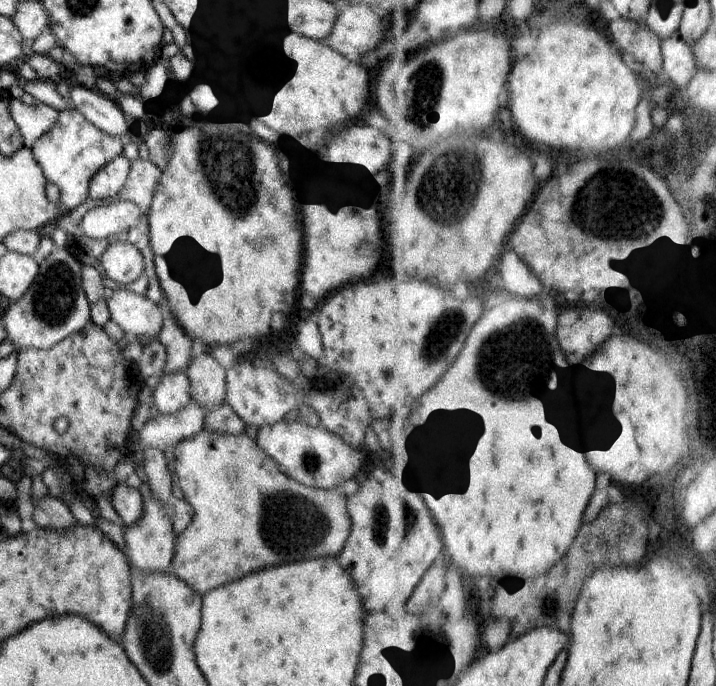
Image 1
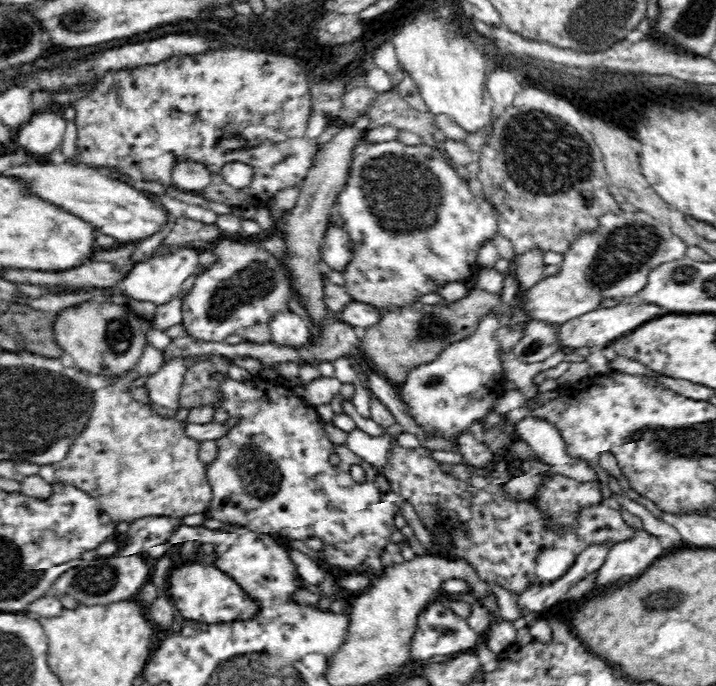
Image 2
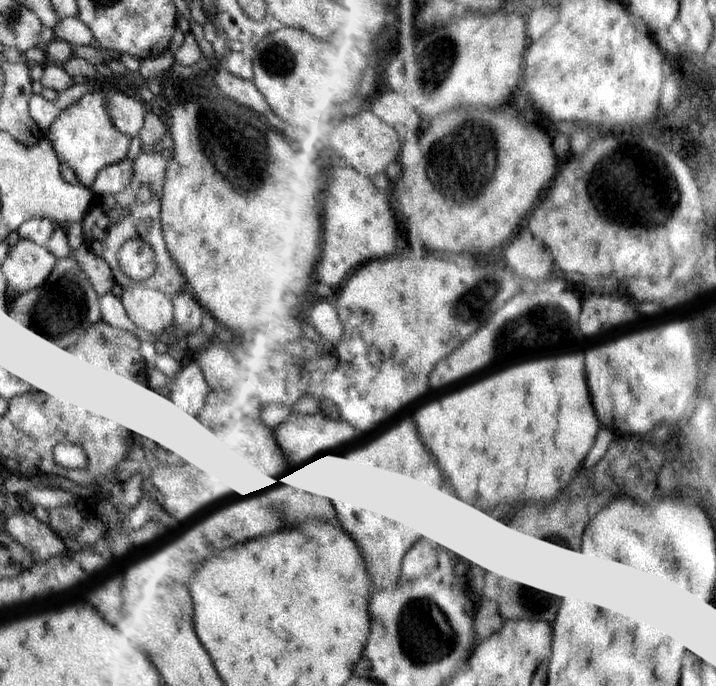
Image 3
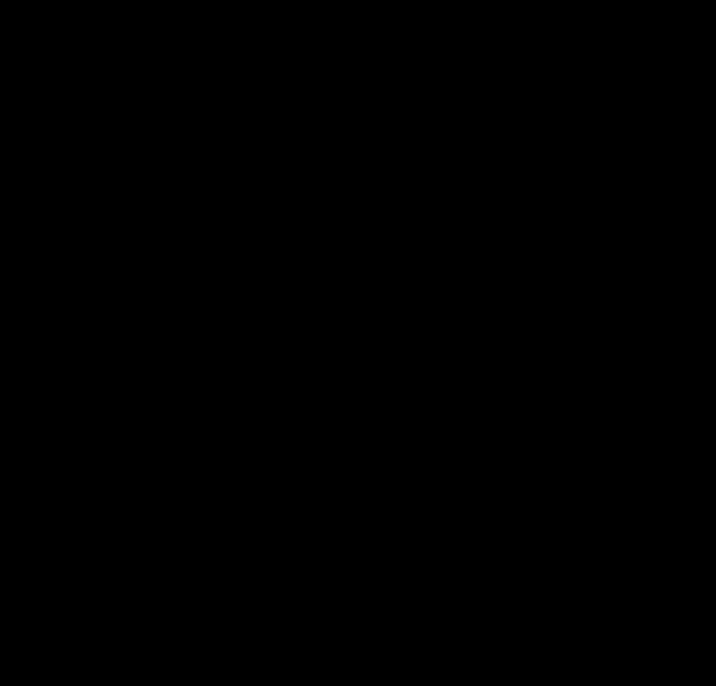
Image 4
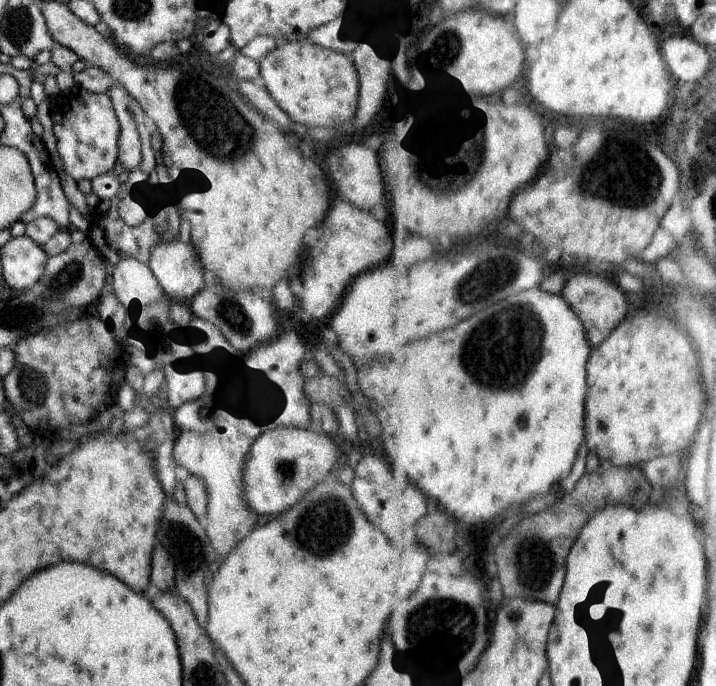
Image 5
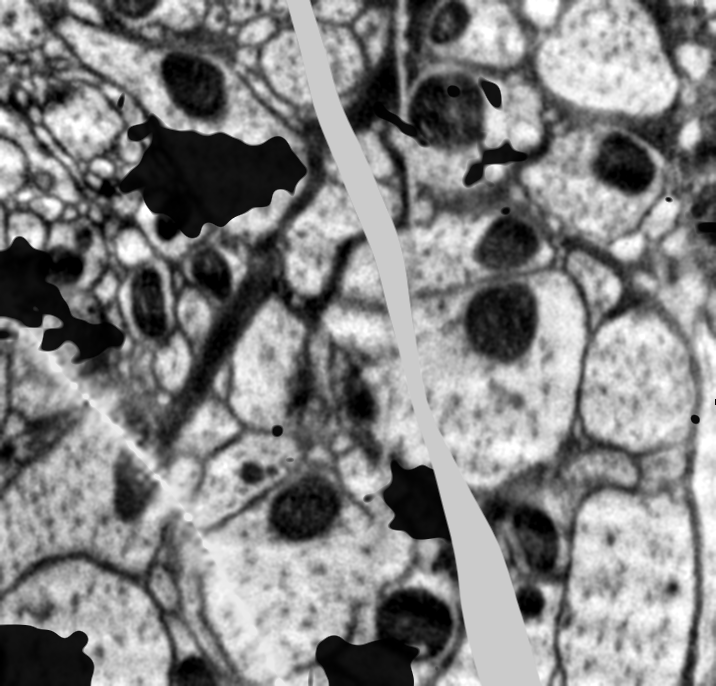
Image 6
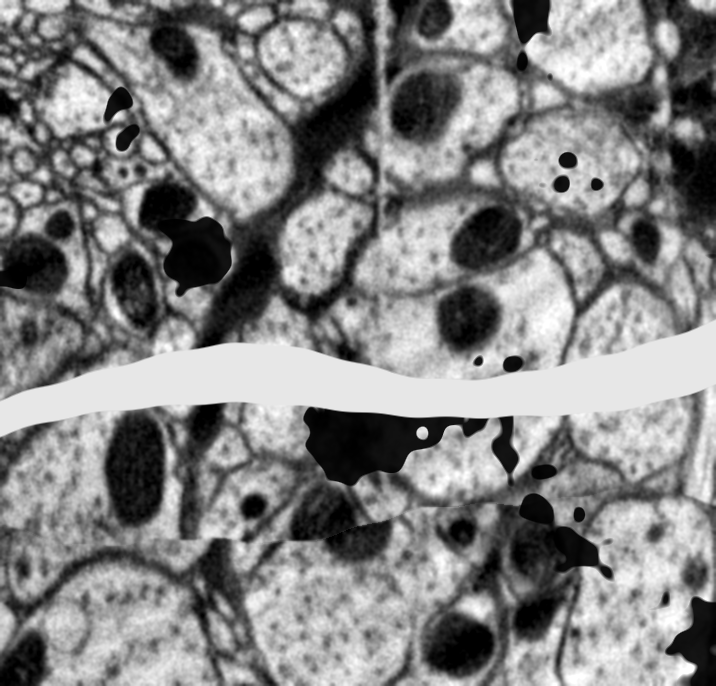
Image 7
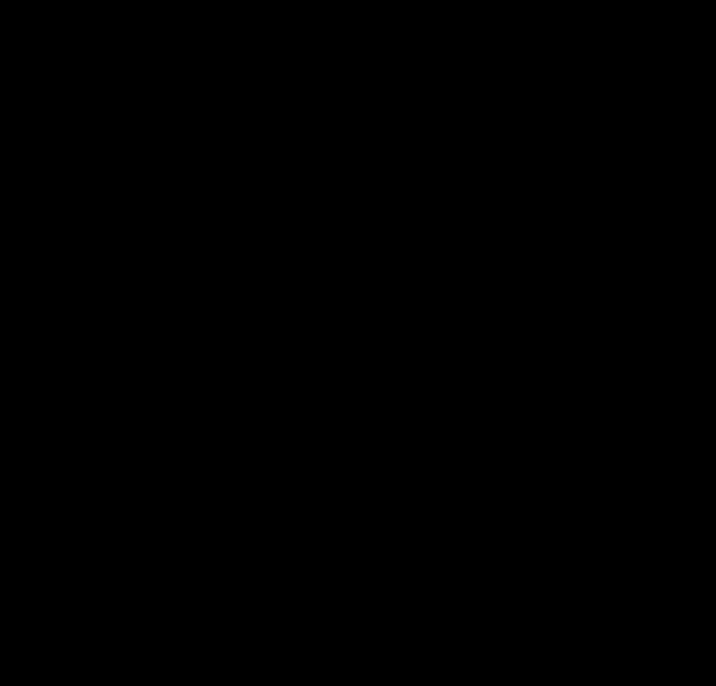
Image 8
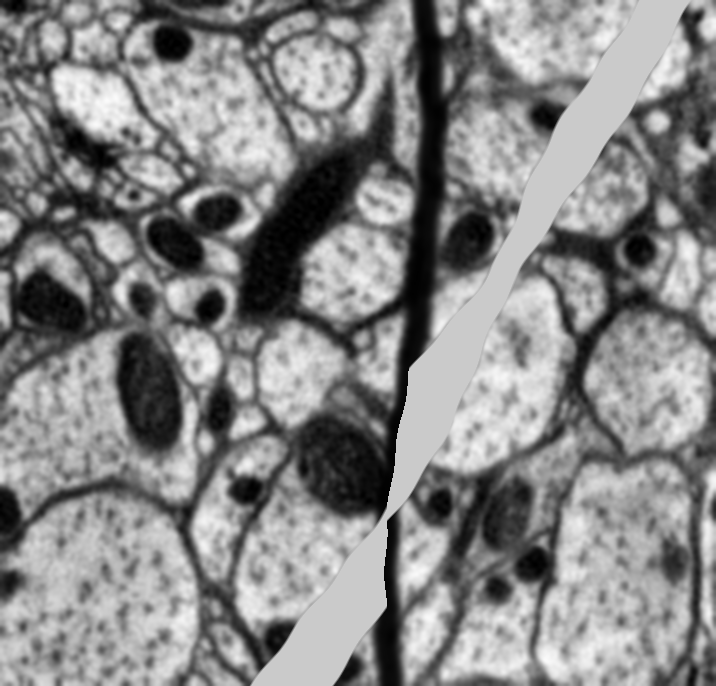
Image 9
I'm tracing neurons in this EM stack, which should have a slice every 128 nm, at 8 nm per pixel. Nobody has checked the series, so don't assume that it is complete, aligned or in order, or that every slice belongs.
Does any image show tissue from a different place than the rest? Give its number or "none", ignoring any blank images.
2

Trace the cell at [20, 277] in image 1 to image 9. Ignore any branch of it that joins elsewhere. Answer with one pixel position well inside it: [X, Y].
[3, 230]

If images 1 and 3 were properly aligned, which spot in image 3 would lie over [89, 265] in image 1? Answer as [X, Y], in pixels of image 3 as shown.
[100, 261]

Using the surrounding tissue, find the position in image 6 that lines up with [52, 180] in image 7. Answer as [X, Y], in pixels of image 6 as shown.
[72, 192]

